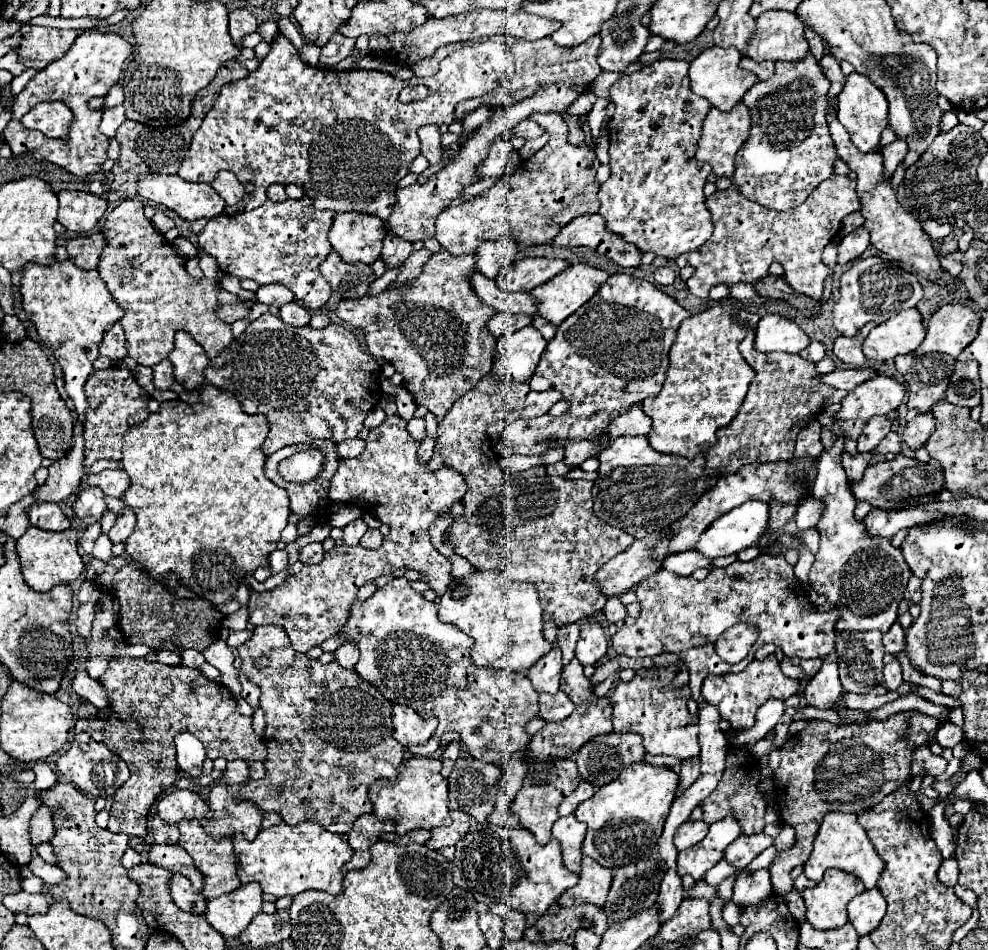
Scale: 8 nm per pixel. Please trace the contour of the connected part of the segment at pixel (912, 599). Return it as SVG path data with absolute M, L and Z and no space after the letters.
M912 576L910 578L910 582L908 582L908 588L906 588L906 594L904 594L904 598L902 598L902 602L900 602L900 608L898 608L898 614L904 614L912 604L920 604L920 600L922 600L922 590L920 590L920 578L916 578L916 576Z

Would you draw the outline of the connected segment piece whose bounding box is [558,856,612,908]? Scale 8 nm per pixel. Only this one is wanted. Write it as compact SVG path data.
M584 856L580 882L562 894L558 904L562 908L580 906L580 904L594 904L598 908L604 908L610 886L612 886L612 870L600 866L596 860Z

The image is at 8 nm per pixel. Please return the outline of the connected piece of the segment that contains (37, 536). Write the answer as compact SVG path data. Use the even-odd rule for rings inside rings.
M30 526L26 534L16 540L16 550L26 584L38 592L48 592L56 584L70 584L72 580L76 580L84 570L76 544L78 544L78 532L72 528L66 532L46 532Z

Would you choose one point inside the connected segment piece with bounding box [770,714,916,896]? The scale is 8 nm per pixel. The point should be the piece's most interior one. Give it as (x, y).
(851, 768)

